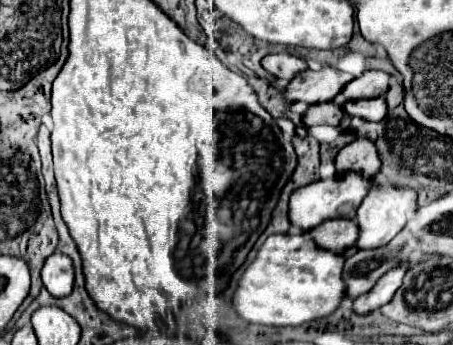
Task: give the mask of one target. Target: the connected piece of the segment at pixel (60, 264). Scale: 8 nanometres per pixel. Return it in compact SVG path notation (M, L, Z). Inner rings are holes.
M54 251L42 267L42 281L44 281L44 287L50 291L50 295L56 295L56 297L70 295L74 287L72 259L60 251Z

